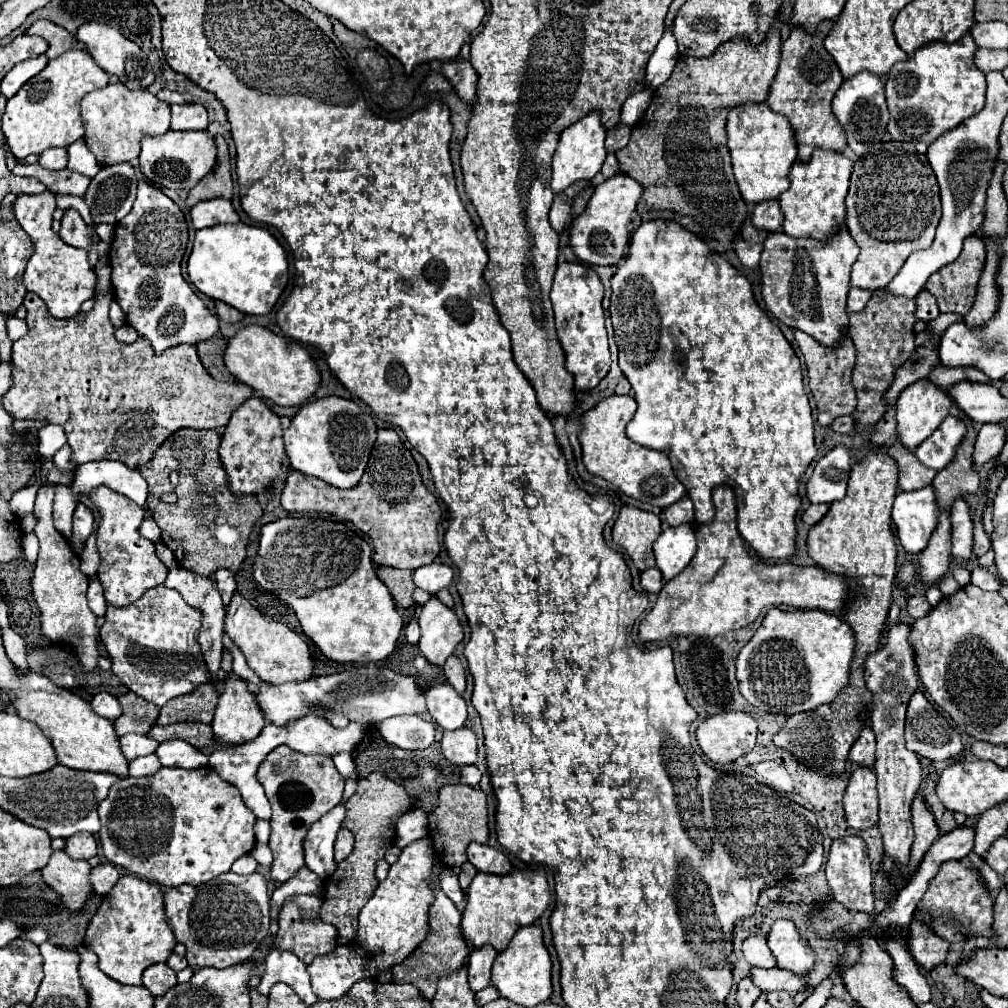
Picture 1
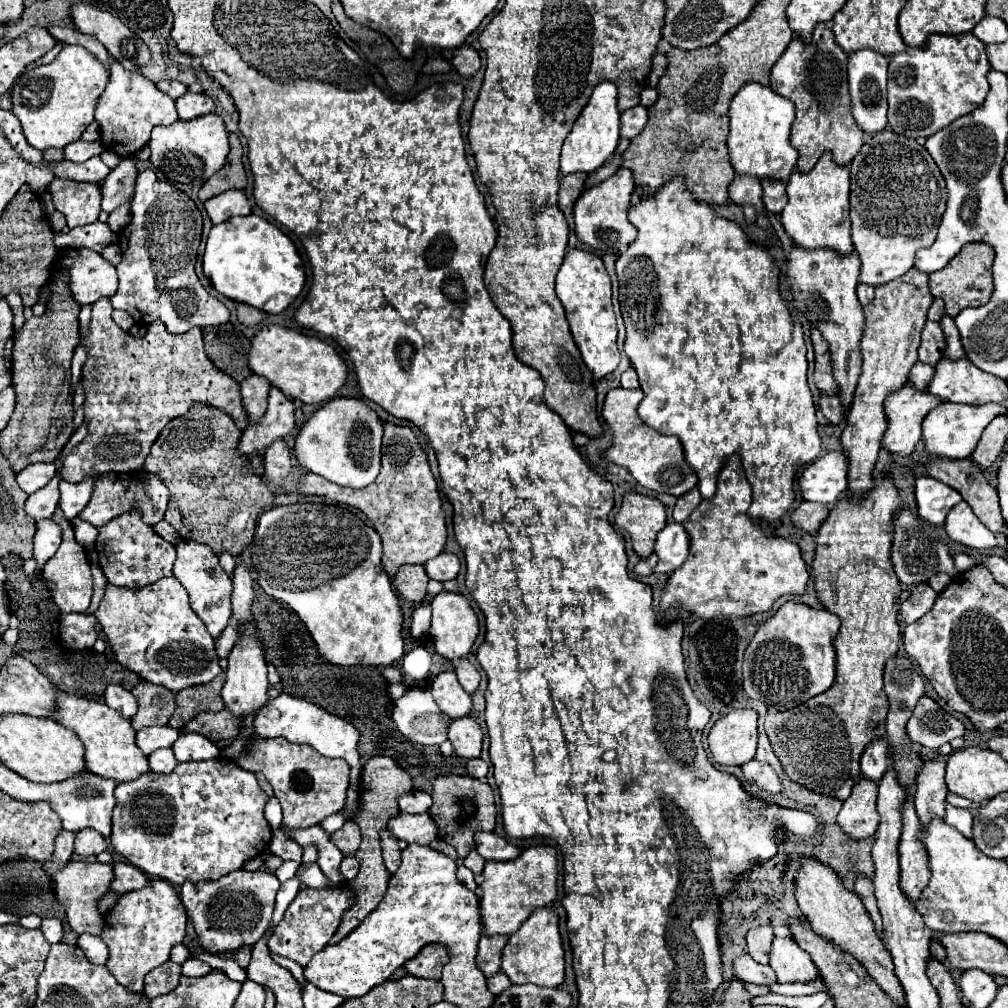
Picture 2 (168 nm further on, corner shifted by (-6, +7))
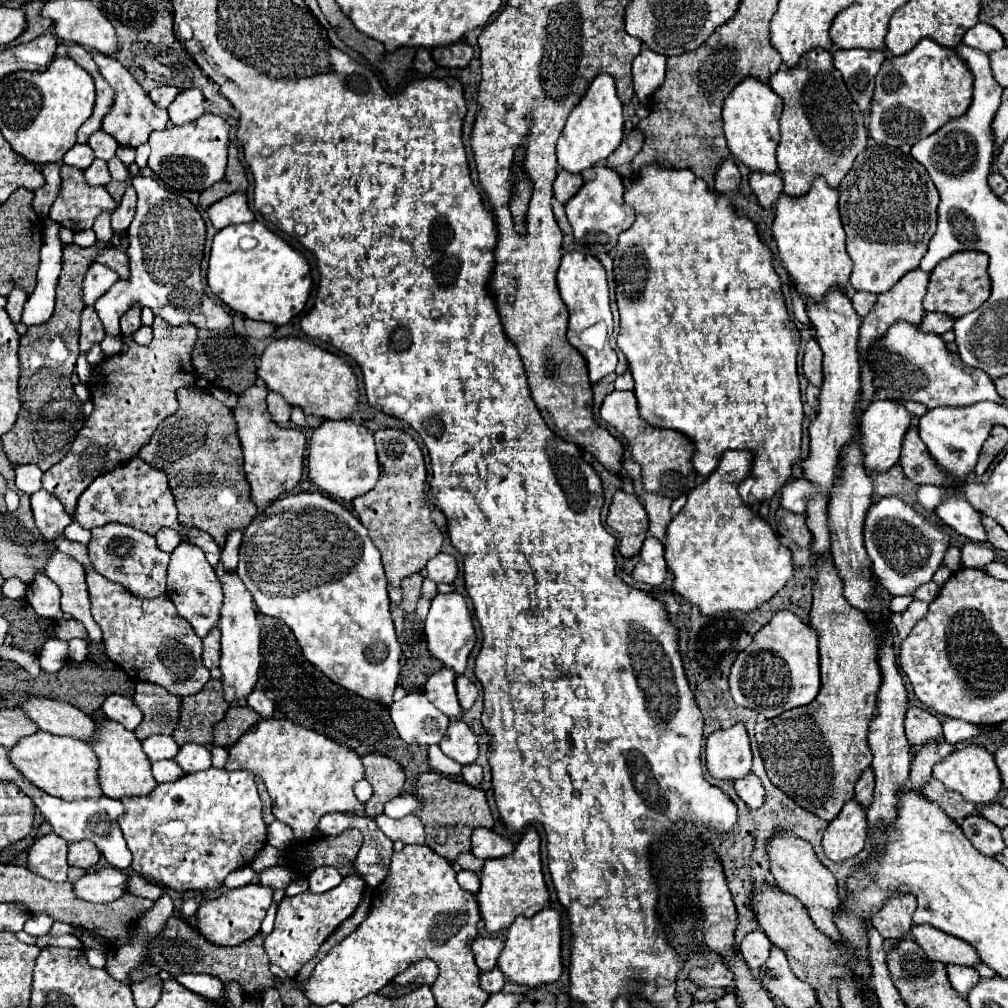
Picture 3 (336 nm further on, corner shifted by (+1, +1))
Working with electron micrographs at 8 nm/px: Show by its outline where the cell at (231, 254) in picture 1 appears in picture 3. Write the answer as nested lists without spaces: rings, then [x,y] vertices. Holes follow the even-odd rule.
[[[261,222],[233,224],[219,230],[213,238],[207,284],[223,304],[245,318],[271,322],[275,326],[287,324],[303,310],[311,282],[307,260]]]

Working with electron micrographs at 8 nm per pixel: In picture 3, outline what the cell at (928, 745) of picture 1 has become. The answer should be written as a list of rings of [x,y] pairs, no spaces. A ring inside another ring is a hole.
[[[911,706],[905,716],[905,734],[907,734],[907,740],[911,746],[921,748],[921,746],[941,738],[941,734],[943,734],[941,720],[923,708]]]

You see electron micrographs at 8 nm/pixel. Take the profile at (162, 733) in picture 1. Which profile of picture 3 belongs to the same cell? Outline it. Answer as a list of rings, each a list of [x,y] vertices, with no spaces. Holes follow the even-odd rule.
[[[231,706],[223,720],[213,726],[213,742],[211,746],[233,746],[253,724],[257,724],[259,716],[247,706]]]

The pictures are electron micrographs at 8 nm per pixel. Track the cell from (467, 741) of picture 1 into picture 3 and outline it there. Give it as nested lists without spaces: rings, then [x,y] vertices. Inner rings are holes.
[[[451,720],[445,738],[441,740],[439,748],[445,756],[459,764],[473,764],[477,758],[477,736],[463,720]]]

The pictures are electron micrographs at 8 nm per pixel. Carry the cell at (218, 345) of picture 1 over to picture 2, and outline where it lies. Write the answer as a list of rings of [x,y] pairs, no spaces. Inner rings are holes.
[[[222,324],[204,328],[204,346],[210,362],[236,382],[242,382],[252,374],[248,368],[250,340],[236,326]]]

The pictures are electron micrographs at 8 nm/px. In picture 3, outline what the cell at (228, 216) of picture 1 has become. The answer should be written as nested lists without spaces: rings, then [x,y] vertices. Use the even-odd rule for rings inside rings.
[[[229,194],[215,202],[213,206],[207,208],[209,220],[215,230],[221,230],[229,224],[241,224],[241,222],[251,222],[255,216],[247,208],[247,196],[245,194]]]

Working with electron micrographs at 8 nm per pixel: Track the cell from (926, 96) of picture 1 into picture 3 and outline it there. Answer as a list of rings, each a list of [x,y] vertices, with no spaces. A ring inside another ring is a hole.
[[[923,38],[907,54],[891,56],[883,62],[871,104],[869,136],[877,144],[913,146],[921,138],[937,132],[949,120],[963,116],[971,106],[971,98],[973,72],[961,60],[957,50]]]

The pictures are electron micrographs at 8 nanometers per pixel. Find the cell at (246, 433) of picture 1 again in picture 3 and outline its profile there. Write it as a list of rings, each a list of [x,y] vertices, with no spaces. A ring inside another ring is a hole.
[[[275,392],[267,394],[267,410],[273,418],[273,422],[277,422],[279,426],[289,426],[289,414],[291,414],[291,406]]]

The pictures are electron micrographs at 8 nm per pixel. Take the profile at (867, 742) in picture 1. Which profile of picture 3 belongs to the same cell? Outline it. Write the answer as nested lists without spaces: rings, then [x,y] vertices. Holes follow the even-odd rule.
[[[867,768],[867,770],[861,774],[861,778],[857,780],[857,784],[855,784],[855,800],[857,800],[859,804],[863,804],[865,808],[867,808],[869,802],[871,802],[873,786],[875,786],[875,776],[873,776],[873,770]]]

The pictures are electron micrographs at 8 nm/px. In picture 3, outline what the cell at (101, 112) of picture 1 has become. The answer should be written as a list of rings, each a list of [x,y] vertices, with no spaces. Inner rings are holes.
[[[93,52],[93,60],[97,62],[103,78],[111,84],[113,92],[115,92],[115,100],[113,100],[113,106],[111,110],[105,114],[103,118],[103,130],[107,134],[111,134],[119,146],[129,146],[129,148],[137,148],[141,144],[147,142],[149,134],[155,132],[155,130],[165,130],[167,122],[169,122],[169,116],[167,116],[167,110],[161,110],[157,106],[153,106],[153,102],[149,102],[149,96],[141,90],[139,82],[129,74],[129,70],[119,64],[115,58],[111,56],[103,56],[103,54],[97,54]]]

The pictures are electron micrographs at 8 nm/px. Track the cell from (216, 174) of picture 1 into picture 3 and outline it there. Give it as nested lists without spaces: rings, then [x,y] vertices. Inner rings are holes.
[[[231,144],[229,146],[229,166],[225,172],[225,178],[221,182],[217,182],[217,186],[211,186],[209,190],[203,190],[199,196],[199,208],[207,210],[211,204],[215,204],[217,200],[233,194],[233,192],[247,192],[247,176],[245,170],[239,162],[239,152],[237,148]]]

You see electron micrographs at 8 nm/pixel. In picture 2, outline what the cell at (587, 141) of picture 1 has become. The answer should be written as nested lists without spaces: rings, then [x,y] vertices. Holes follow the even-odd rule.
[[[604,80],[594,88],[588,104],[584,106],[570,134],[564,140],[562,160],[560,160],[562,176],[572,174],[572,172],[594,172],[614,154],[620,140],[620,110],[616,102],[618,102],[618,88],[614,82]]]

